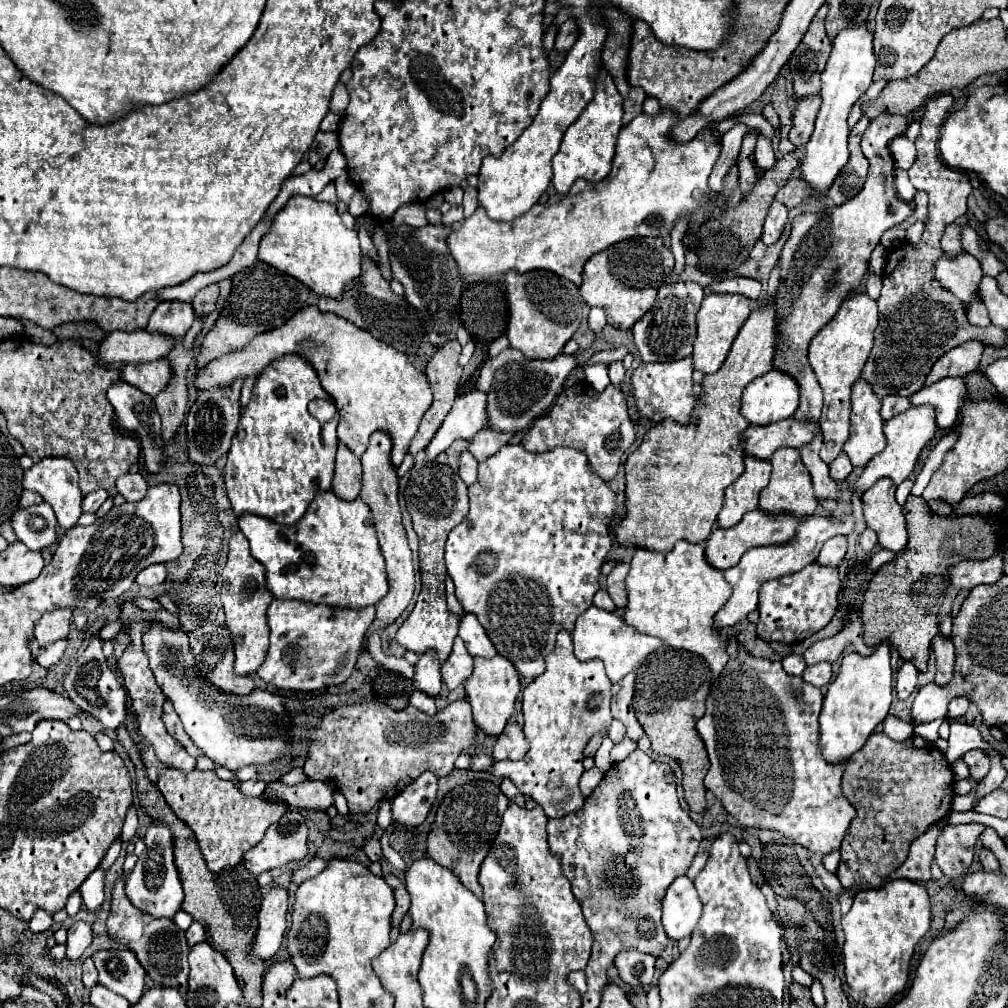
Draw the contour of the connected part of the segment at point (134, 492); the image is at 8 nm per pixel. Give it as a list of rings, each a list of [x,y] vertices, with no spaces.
[[[126,473],[126,475],[122,475],[116,481],[116,489],[118,489],[118,493],[124,495],[124,499],[128,503],[136,503],[136,501],[140,501],[146,495],[148,483],[146,483],[146,479],[140,473],[136,473],[136,475]]]

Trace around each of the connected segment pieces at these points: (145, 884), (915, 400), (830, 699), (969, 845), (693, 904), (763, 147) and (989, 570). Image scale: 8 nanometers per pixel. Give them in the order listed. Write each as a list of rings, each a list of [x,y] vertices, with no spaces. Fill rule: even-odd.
[[[152,821],[146,829],[144,843],[146,849],[138,857],[138,863],[134,871],[126,877],[126,895],[132,901],[132,905],[140,907],[144,913],[152,913],[154,917],[174,917],[174,913],[180,909],[184,891],[178,877],[178,869],[174,863],[174,845],[172,845],[172,831],[164,821]]]
[[[940,379],[928,387],[922,387],[918,393],[910,397],[914,407],[930,405],[936,415],[936,425],[940,429],[952,429],[958,417],[960,407],[966,401],[966,389],[962,379]]]
[[[882,643],[874,655],[862,657],[848,653],[842,659],[838,677],[828,685],[824,707],[820,713],[820,745],[824,759],[832,765],[846,763],[856,751],[860,751],[866,739],[872,735],[878,723],[884,721],[892,703],[892,669],[890,669],[890,647]]]
[[[982,823],[948,825],[936,839],[936,863],[946,877],[962,877],[974,859],[974,845],[986,827]]]
[[[686,875],[676,877],[674,883],[668,887],[662,905],[664,905],[662,925],[668,937],[674,941],[690,937],[692,929],[700,919],[700,909],[702,909],[694,883]]]
[[[758,133],[758,141],[756,141],[756,149],[754,149],[754,159],[756,159],[756,165],[762,171],[766,171],[766,169],[770,169],[774,165],[774,149],[772,149],[772,143],[762,133]]]
[[[996,551],[988,561],[962,561],[950,569],[952,585],[958,589],[972,589],[978,583],[994,583],[1002,577],[1002,557]]]

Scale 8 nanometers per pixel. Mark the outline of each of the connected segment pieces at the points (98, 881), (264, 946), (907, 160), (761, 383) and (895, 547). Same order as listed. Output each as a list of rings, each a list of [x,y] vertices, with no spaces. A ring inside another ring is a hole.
[[[98,867],[94,873],[91,873],[87,879],[80,885],[80,895],[84,899],[84,905],[94,911],[102,905],[102,901],[105,899],[104,895],[104,882],[105,873],[102,867]]]
[[[272,887],[270,893],[264,897],[262,909],[258,913],[260,925],[256,931],[256,941],[250,957],[270,963],[270,959],[274,957],[274,953],[282,943],[286,929],[286,915],[288,915],[288,889]]]
[[[900,135],[892,141],[892,153],[894,153],[896,167],[900,169],[910,169],[916,159],[916,147],[910,139],[906,139],[906,135]]]
[[[770,371],[744,389],[740,413],[750,425],[770,425],[792,417],[798,399],[800,395],[792,377],[780,371]]]
[[[892,479],[876,481],[862,497],[864,519],[878,533],[878,543],[894,553],[904,551],[908,543],[902,507],[894,499],[896,485]]]

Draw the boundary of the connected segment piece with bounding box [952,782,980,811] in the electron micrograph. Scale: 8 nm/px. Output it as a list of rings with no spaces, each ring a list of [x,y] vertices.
[[[977,782],[973,787],[969,794],[965,796],[961,796],[958,794],[955,794],[952,800],[952,810],[955,811],[968,811],[972,809],[973,801],[976,796],[976,785],[978,785]]]

